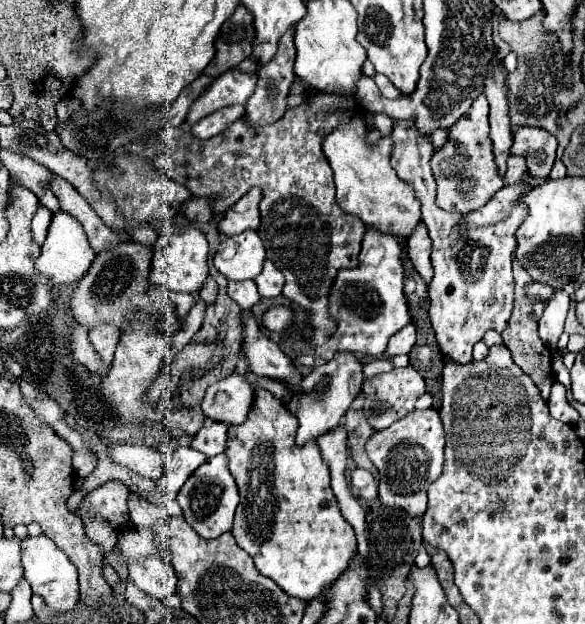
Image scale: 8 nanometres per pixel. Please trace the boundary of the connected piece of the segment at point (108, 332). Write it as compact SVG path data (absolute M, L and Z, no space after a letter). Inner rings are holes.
M98 325L98 327L90 329L88 339L94 345L94 349L100 353L100 359L106 365L110 365L112 359L114 359L114 351L118 347L120 329L116 329L114 325Z

